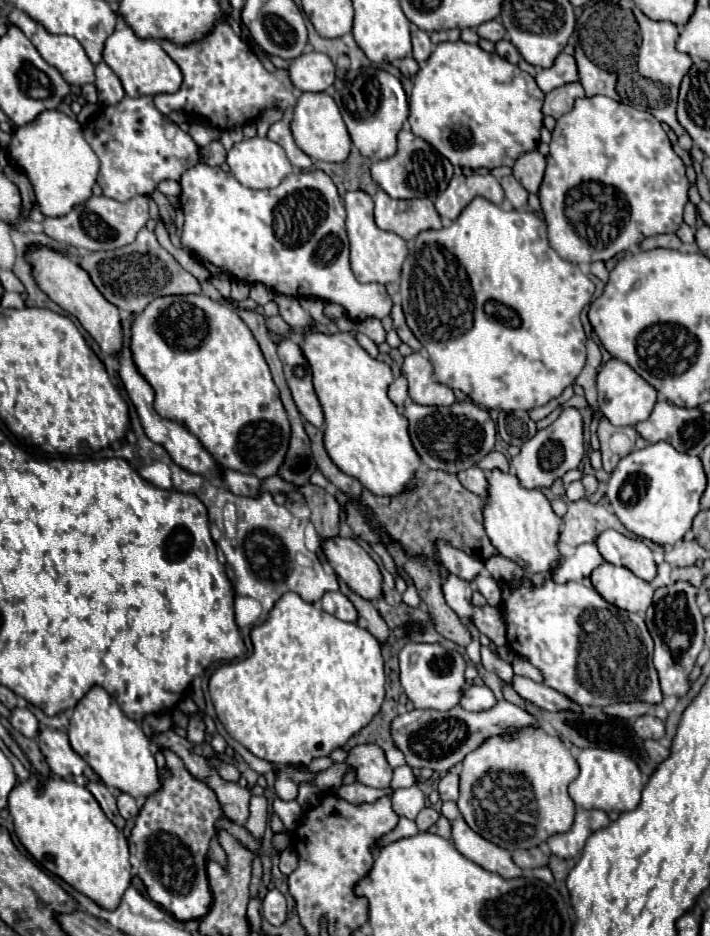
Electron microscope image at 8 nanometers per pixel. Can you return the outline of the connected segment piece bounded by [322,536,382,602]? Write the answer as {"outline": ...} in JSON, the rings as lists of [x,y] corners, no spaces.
{"outline":[[[330,538],[322,548],[334,572],[350,590],[370,602],[382,598],[380,568],[352,538]]]}

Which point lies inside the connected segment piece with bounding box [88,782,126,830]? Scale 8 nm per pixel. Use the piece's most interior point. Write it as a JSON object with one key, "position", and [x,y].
{"position":[107,800]}

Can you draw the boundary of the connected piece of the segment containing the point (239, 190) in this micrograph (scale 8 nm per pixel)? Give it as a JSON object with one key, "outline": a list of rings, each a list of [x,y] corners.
{"outline":[[[196,164],[194,168],[186,170],[184,176],[182,176],[182,194],[180,194],[180,206],[184,210],[184,226],[182,226],[182,234],[180,234],[180,242],[184,246],[184,250],[192,252],[192,254],[198,254],[200,258],[208,260],[210,264],[214,266],[220,266],[220,268],[226,268],[232,276],[236,276],[238,280],[246,280],[250,284],[254,282],[260,282],[268,288],[272,288],[276,294],[286,294],[286,296],[314,296],[322,302],[332,302],[332,304],[340,304],[346,312],[348,312],[348,318],[354,320],[354,322],[362,322],[366,318],[384,318],[390,314],[390,308],[392,308],[392,300],[390,296],[386,294],[386,288],[382,284],[362,284],[354,278],[352,270],[350,270],[350,262],[348,262],[348,236],[346,236],[346,228],[344,228],[344,220],[346,220],[346,210],[344,210],[344,204],[338,196],[338,190],[334,186],[334,182],[330,180],[328,174],[324,174],[322,170],[312,170],[312,172],[300,172],[300,174],[290,174],[288,178],[282,180],[280,186],[276,188],[270,188],[270,190],[252,190],[252,188],[246,188],[242,186],[234,174],[230,172],[224,172],[222,168],[212,168],[208,164]]]}

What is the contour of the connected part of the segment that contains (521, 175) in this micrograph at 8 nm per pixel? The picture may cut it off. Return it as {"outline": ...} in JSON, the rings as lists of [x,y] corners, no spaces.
{"outline":[[[538,150],[524,152],[512,166],[514,178],[532,194],[538,192],[546,168],[546,158]]]}

